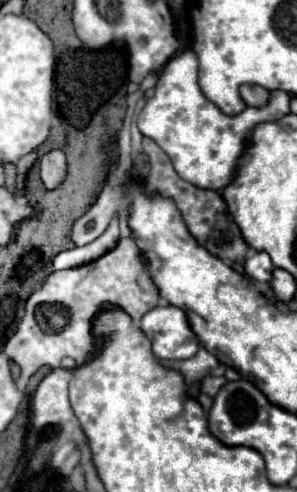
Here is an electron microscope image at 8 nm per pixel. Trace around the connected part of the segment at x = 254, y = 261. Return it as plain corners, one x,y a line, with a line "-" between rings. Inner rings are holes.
252,252
244,262
244,270
252,282
264,284
264,282
270,282
274,264
266,252

